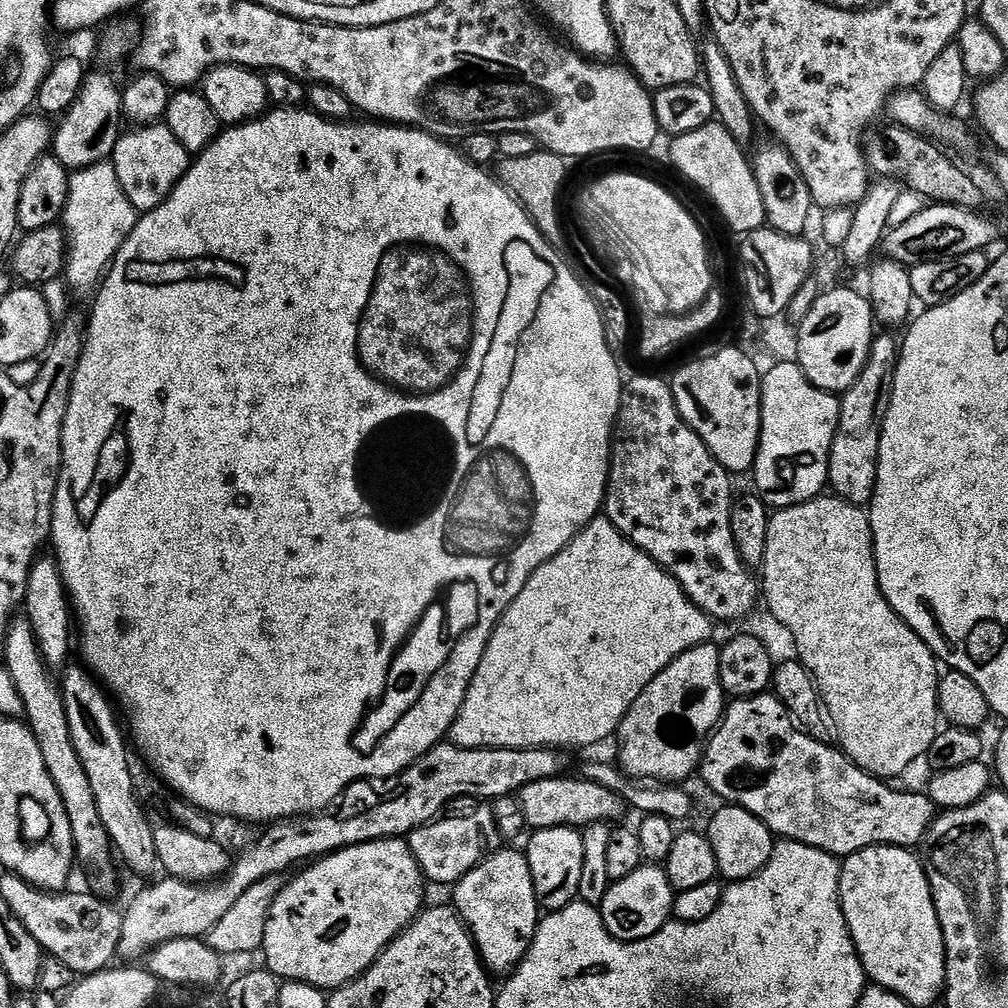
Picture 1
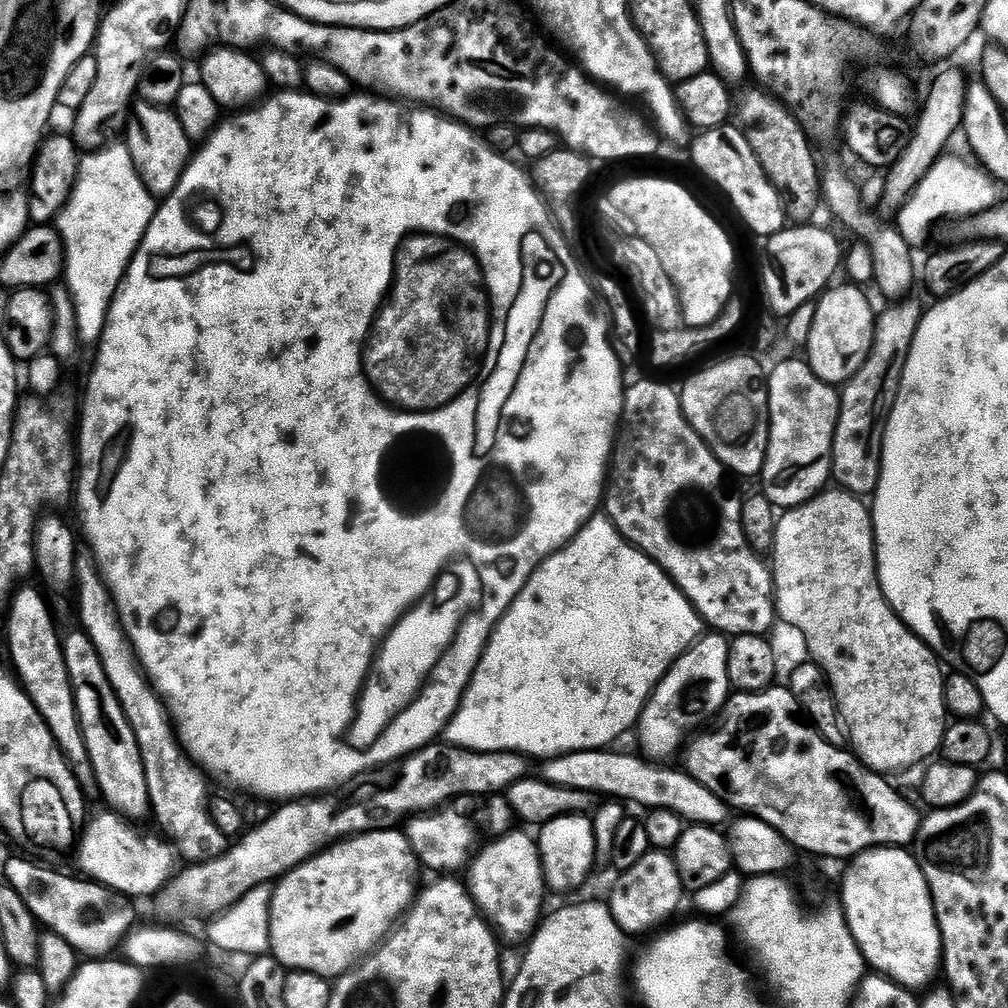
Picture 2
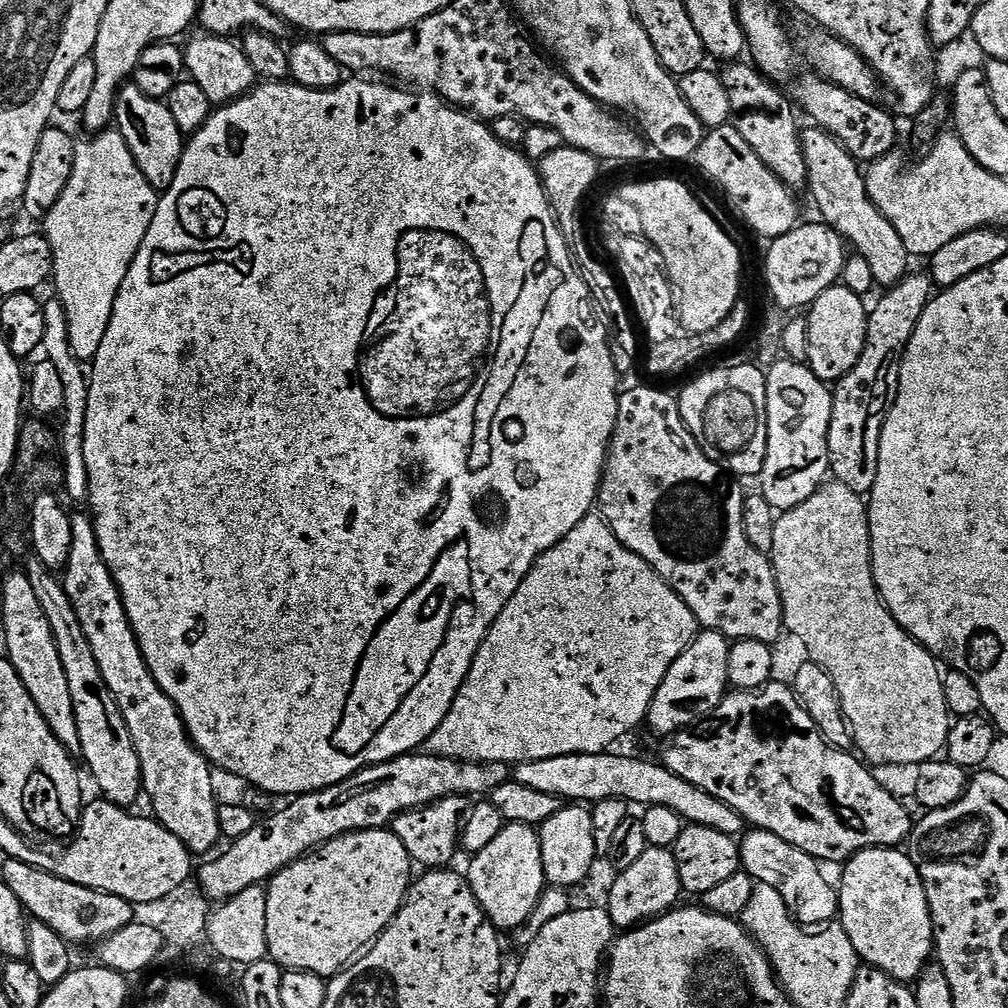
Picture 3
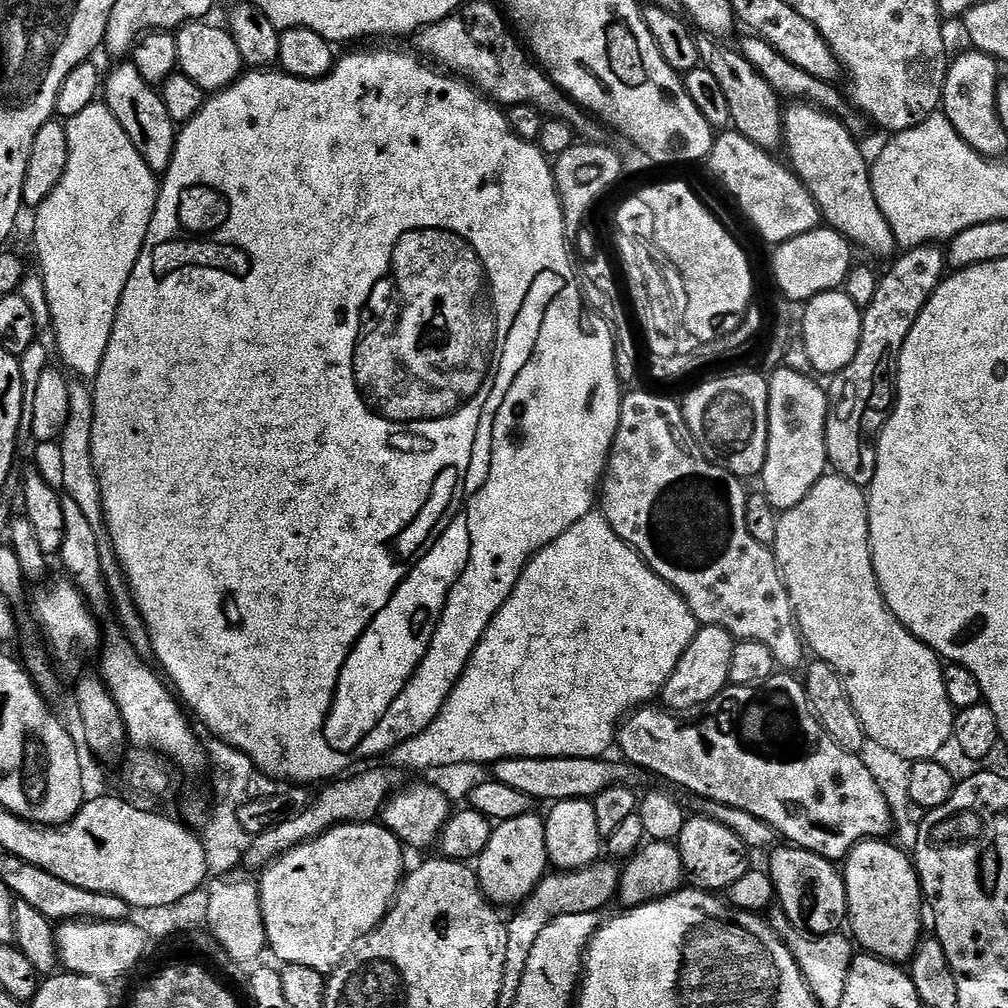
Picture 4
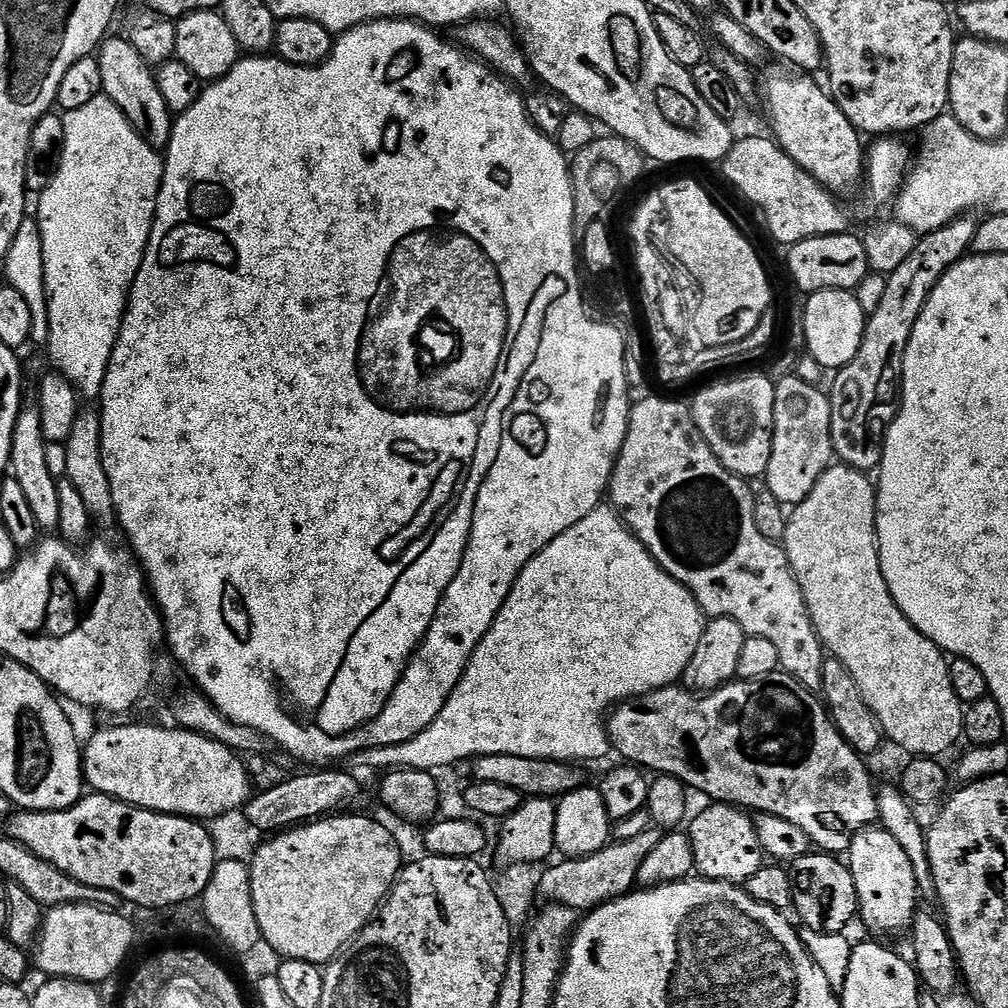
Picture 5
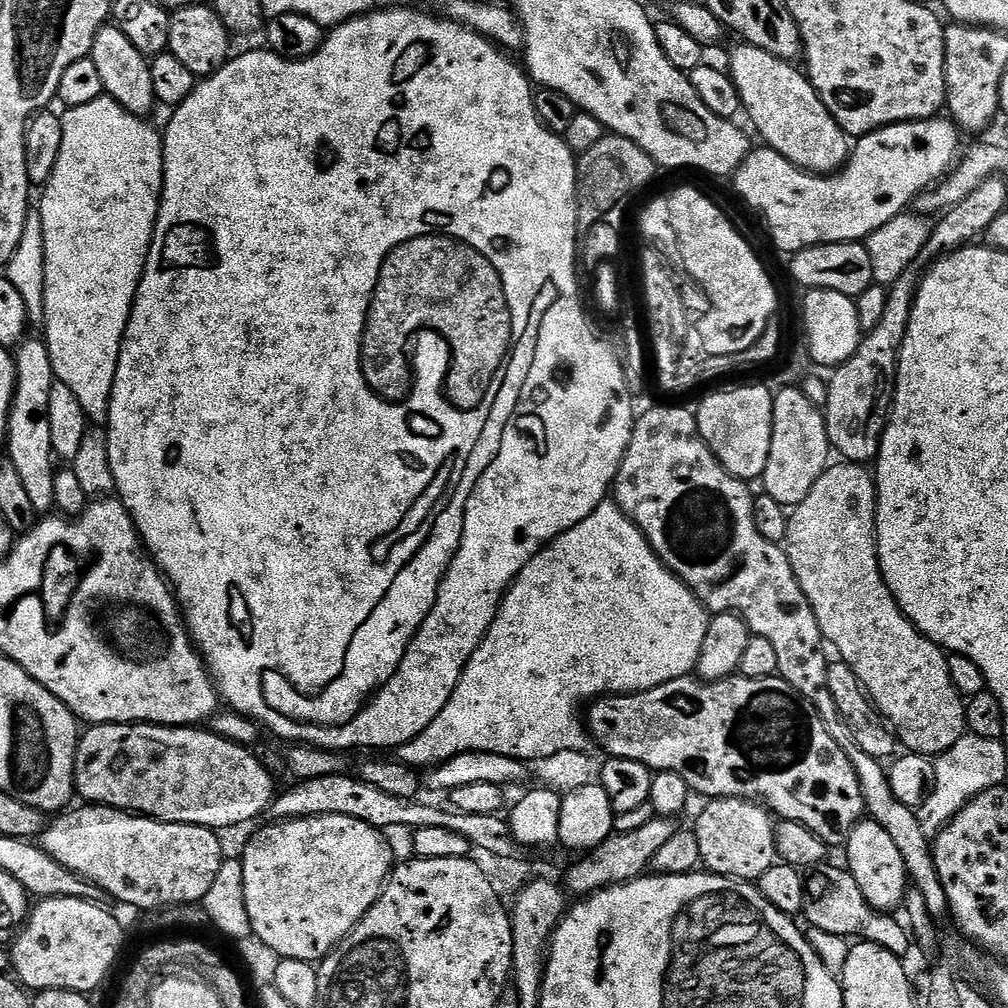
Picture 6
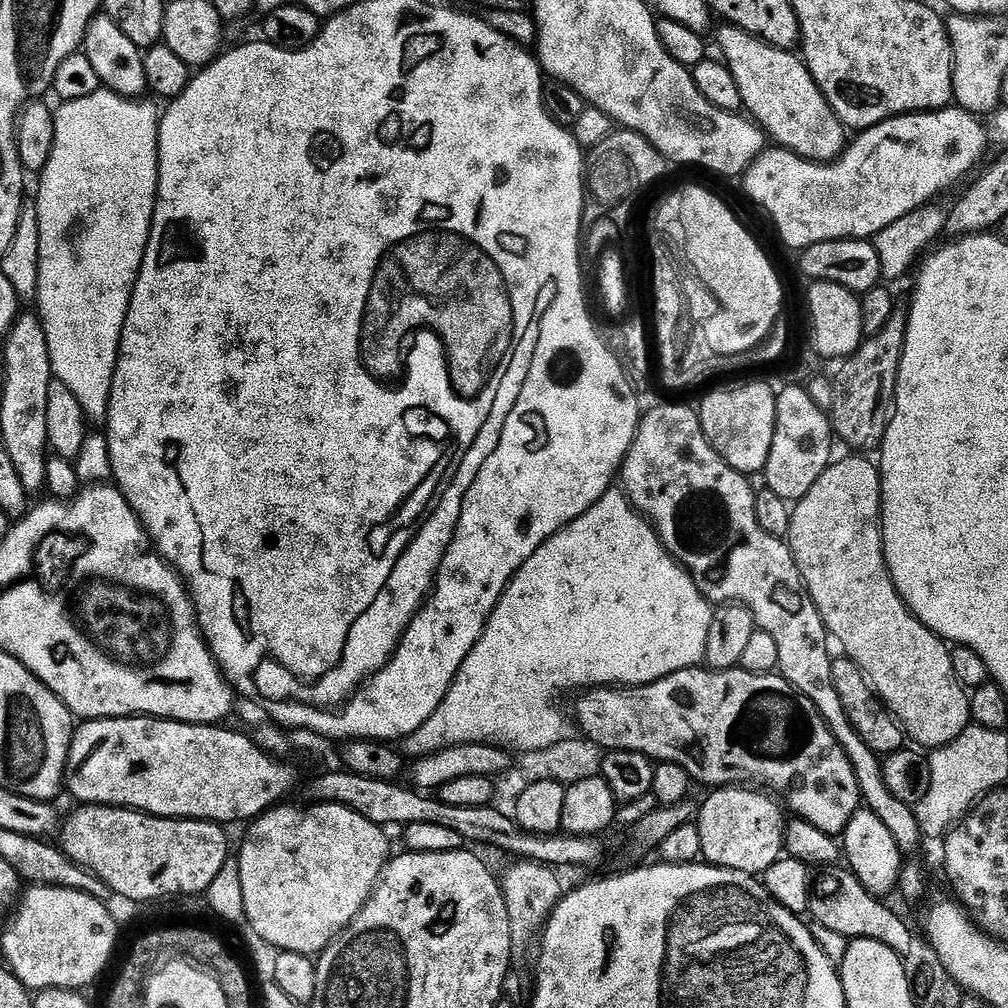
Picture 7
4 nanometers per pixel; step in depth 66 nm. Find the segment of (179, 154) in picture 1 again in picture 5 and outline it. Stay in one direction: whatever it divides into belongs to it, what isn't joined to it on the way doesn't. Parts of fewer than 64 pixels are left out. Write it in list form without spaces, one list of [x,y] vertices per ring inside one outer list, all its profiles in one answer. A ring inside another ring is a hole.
[[[105,39],[98,49],[98,59],[102,66],[103,95],[109,96],[126,114],[126,118],[134,126],[134,130],[145,140],[150,147],[157,150],[167,149],[170,142],[170,134],[174,123],[173,113],[169,112],[162,93],[158,91],[158,82],[153,65],[147,64],[134,50],[131,39],[112,40]]]

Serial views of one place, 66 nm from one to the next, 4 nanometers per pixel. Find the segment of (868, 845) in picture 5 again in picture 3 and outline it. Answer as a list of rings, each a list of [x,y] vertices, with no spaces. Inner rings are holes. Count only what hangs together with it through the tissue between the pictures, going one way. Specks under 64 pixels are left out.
[[[865,848],[857,852],[843,865],[844,873],[838,880],[840,911],[839,927],[846,930],[856,955],[865,965],[879,968],[880,971],[901,982],[912,982],[929,966],[934,956],[932,919],[924,893],[924,883],[911,855],[903,856],[896,848]]]

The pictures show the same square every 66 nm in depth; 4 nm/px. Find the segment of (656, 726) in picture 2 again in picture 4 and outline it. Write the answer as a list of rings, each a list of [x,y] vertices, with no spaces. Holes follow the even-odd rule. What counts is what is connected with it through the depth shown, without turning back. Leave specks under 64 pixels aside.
[[[713,624],[701,627],[691,646],[684,651],[672,676],[664,683],[663,707],[677,713],[688,714],[691,708],[703,709],[719,692],[729,687],[730,658],[734,658],[737,641],[724,628]]]

